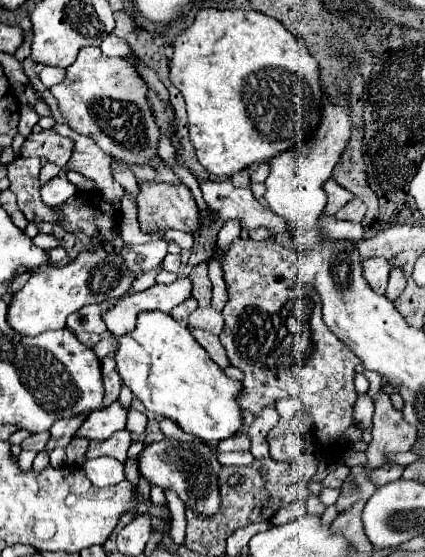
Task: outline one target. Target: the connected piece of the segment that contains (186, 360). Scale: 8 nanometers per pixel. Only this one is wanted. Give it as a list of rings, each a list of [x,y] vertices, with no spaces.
[[[157,310],[139,314],[137,328],[119,338],[119,350],[113,358],[123,382],[145,408],[163,418],[171,418],[183,432],[205,442],[221,442],[239,434],[243,410],[237,406],[237,398],[243,392],[243,384],[227,378],[223,370],[211,362],[209,354],[197,346],[189,330],[169,314]]]

